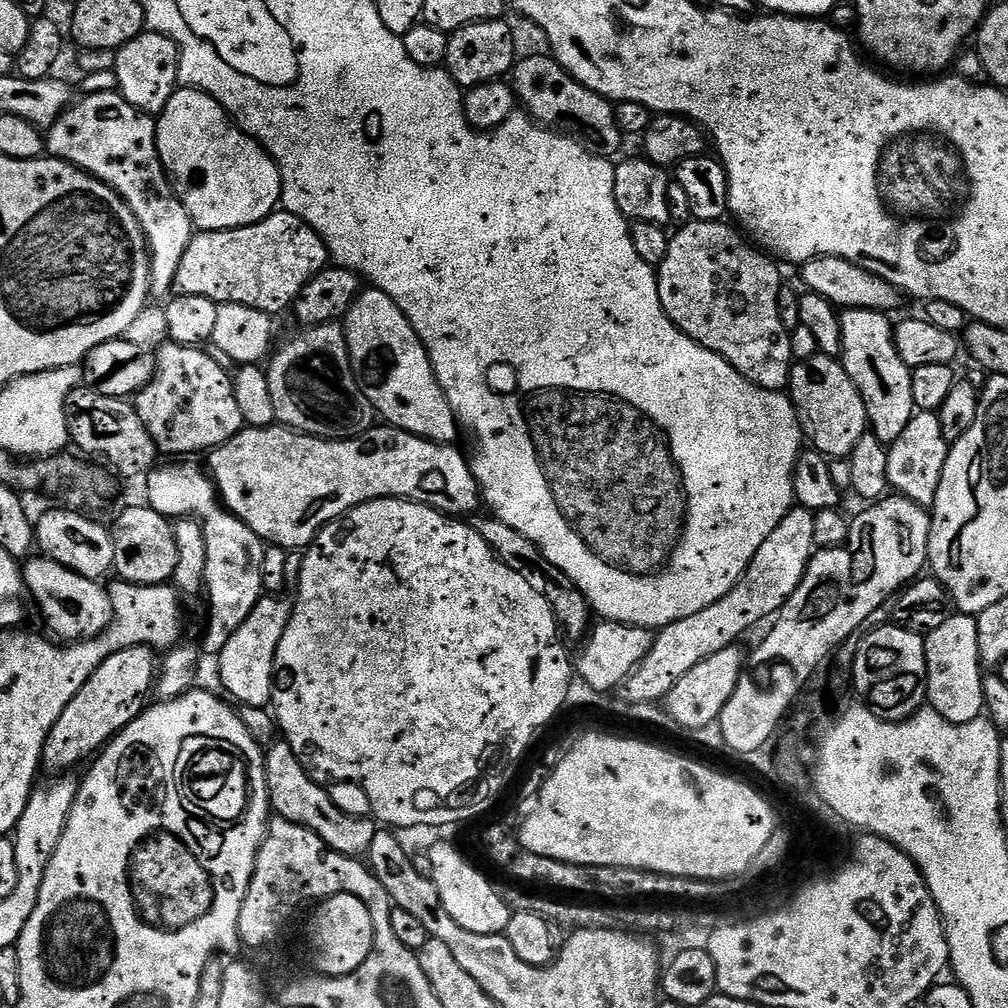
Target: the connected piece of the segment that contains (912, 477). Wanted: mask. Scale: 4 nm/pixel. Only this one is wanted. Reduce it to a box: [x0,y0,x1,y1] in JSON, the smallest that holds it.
[888,411,950,506]

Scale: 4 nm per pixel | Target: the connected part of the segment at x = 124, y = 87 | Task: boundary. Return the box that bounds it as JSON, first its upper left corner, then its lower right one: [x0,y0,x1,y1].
[115,30,180,114]

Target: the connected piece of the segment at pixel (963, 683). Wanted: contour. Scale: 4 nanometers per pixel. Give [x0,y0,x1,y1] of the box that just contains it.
[924,613,986,725]

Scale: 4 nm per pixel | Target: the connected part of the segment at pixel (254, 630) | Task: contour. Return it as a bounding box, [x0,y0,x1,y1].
[220,594,292,708]

